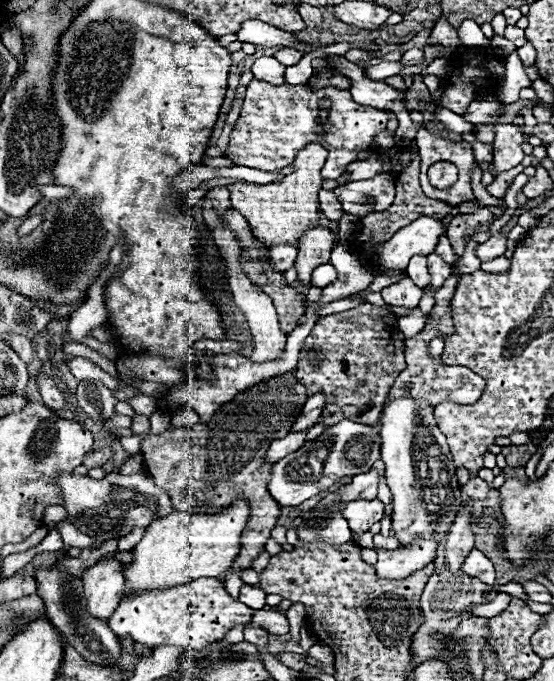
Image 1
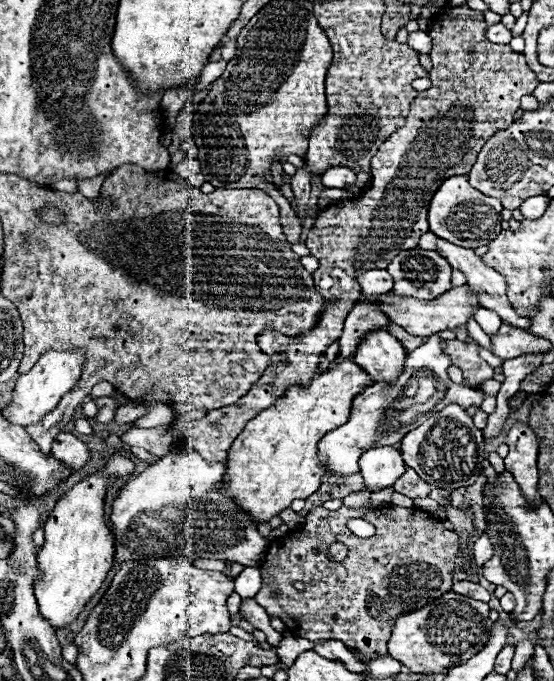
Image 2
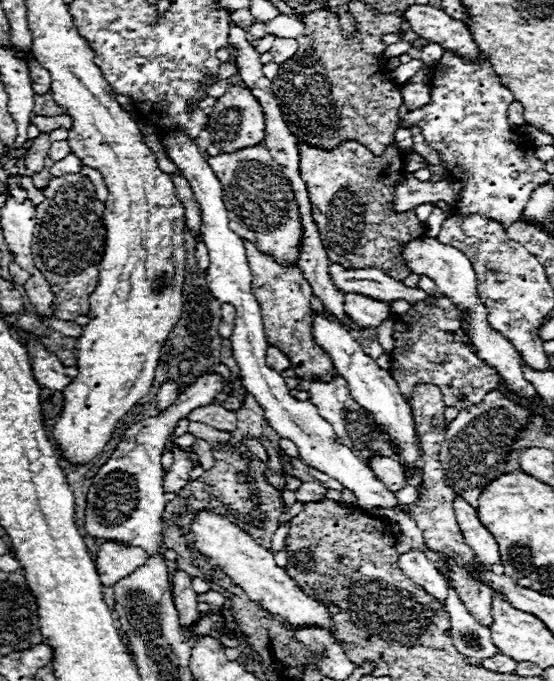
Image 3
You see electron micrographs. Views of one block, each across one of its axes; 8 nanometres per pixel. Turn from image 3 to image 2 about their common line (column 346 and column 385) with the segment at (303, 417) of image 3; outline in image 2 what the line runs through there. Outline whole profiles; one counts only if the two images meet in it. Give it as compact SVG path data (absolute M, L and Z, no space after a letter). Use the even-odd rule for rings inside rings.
M396 446L370 448L362 454L360 474L370 492L380 492L394 486L394 482L406 472L402 454Z

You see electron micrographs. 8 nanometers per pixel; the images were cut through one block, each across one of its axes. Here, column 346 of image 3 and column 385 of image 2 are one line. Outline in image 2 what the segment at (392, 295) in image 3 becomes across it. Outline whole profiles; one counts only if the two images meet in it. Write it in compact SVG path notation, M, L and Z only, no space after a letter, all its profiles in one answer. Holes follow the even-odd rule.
M368 270L362 276L358 276L358 282L362 286L364 296L374 296L374 294L386 294L394 288L392 276L386 270Z

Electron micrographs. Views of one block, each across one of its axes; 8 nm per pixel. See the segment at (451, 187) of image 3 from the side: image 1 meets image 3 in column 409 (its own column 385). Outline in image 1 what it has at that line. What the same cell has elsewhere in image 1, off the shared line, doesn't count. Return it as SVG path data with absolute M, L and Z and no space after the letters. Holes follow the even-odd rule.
M388 172L370 180L356 180L334 188L342 210L352 216L368 216L372 212L384 212L394 200L394 176Z

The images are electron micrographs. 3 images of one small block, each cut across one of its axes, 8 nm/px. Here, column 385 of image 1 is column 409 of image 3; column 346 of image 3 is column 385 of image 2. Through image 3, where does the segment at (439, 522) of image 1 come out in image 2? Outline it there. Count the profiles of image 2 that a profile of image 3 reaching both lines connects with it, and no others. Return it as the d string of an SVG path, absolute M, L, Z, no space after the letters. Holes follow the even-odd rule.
M386 328L368 334L354 354L354 362L364 368L364 372L374 382L394 382L402 374L402 364L406 360L406 348L390 336Z

